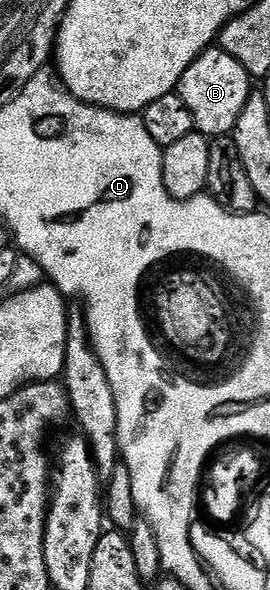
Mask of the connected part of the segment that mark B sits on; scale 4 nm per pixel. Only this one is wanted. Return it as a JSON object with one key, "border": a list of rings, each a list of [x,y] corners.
{"border":[[[221,48],[207,50],[200,58],[193,60],[181,76],[177,93],[185,100],[185,108],[189,108],[189,116],[193,116],[195,129],[214,140],[230,135],[237,124],[237,116],[241,116],[241,108],[245,108],[245,100],[253,92],[253,79],[229,52]]]}

